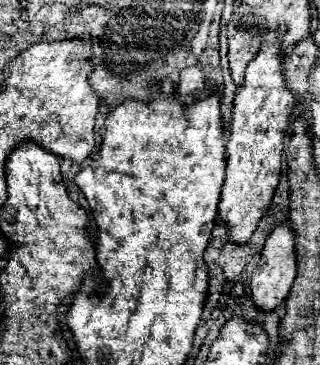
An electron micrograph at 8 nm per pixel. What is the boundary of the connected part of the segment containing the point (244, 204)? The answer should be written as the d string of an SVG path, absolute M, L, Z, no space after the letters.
M270 29L262 39L258 55L246 69L244 85L234 97L234 115L226 143L228 167L226 183L218 203L218 215L222 215L222 223L226 223L226 235L238 245L250 241L280 183L282 143L294 105L294 95L284 81L280 35Z

